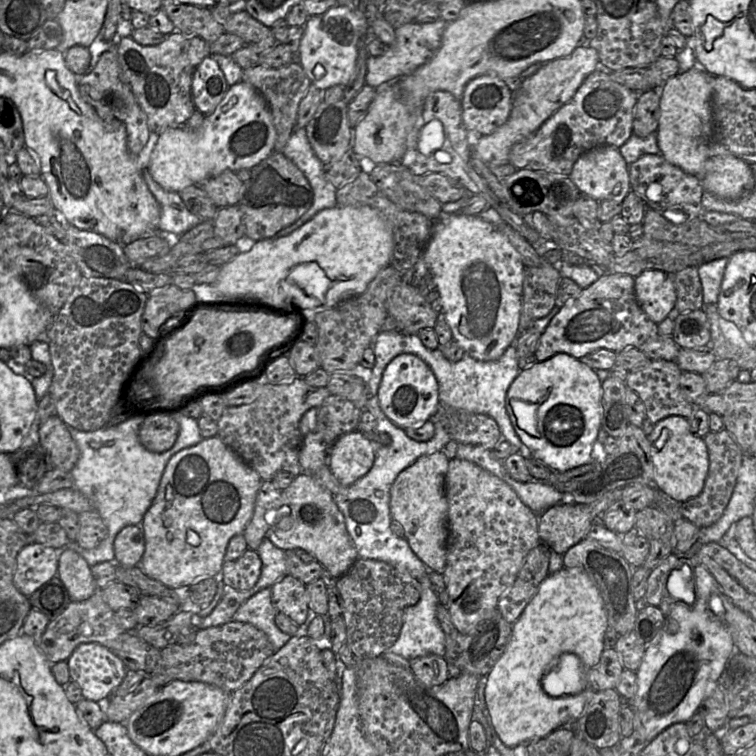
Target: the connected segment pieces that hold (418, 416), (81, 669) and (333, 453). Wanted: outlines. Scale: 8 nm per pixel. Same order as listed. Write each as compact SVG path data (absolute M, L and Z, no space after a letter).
M404 353L386 366L377 392L384 414L397 426L406 429L431 419L439 406L439 388L430 367L418 356Z
M97 642L78 645L66 661L71 681L80 686L85 699L96 702L108 698L128 670L112 650Z
M360 431L342 435L329 448L327 465L342 487L348 487L363 477L375 459L371 441Z

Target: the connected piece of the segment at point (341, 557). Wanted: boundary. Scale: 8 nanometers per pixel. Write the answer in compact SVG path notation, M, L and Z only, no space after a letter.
M308 473L295 476L292 483L283 491L286 505L290 507L292 527L281 530L270 529L265 537L278 548L287 551L296 548L309 552L331 576L343 576L358 558L357 550L346 529L345 519L339 510L334 495Z

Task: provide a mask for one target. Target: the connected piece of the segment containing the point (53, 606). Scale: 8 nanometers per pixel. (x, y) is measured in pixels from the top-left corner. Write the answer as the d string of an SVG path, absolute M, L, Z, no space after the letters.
M58 576L51 578L28 598L32 608L46 614L50 621L58 617L71 602L66 586Z

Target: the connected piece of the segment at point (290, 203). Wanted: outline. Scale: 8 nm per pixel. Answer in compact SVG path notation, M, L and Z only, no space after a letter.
M273 151L266 159L249 169L250 178L242 184L241 198L237 205L242 212L245 235L258 241L272 238L281 229L293 224L311 207L314 194L303 172L283 152Z

